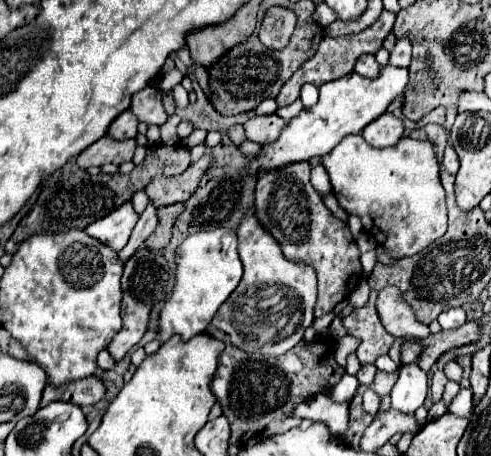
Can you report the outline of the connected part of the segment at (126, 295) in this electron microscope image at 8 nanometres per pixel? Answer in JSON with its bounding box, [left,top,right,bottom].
[107,248,173,362]

